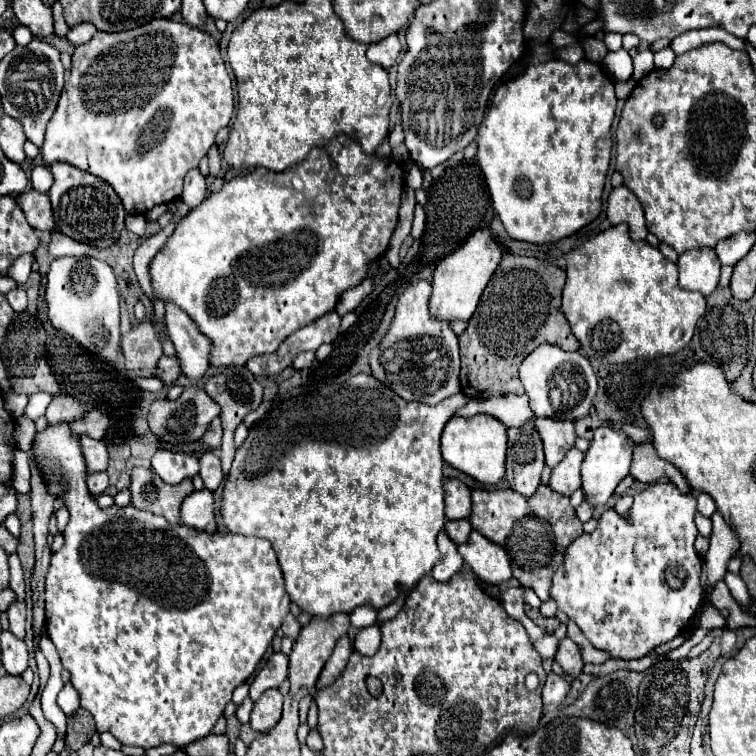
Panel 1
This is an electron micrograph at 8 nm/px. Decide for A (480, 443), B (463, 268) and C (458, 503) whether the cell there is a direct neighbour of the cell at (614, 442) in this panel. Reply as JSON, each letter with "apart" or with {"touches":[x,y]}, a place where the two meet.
{"A":"apart","B":"apart","C":"apart"}

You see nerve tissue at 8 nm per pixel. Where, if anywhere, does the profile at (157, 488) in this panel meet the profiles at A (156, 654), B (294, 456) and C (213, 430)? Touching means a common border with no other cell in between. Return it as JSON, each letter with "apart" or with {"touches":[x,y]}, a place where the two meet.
{"A":{"touches":[155,513]},"B":"apart","C":"apart"}

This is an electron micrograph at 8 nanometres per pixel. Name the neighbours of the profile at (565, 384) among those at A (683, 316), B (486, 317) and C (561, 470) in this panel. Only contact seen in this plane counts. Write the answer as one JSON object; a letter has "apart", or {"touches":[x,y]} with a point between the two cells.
{"A":{"touches":[586,355]},"B":{"touches":[532,351]},"C":"apart"}

